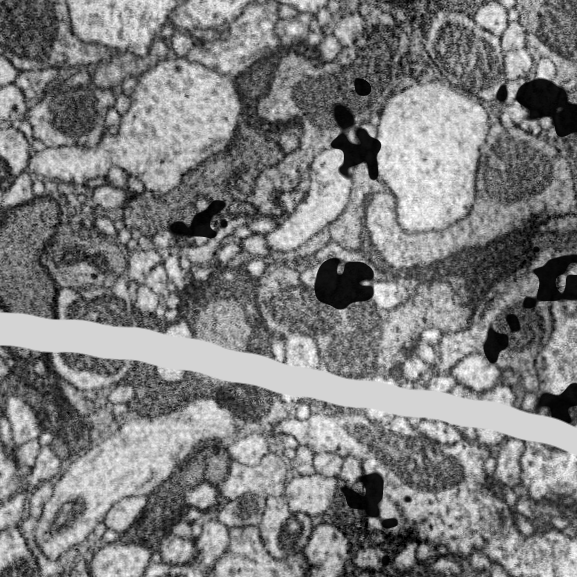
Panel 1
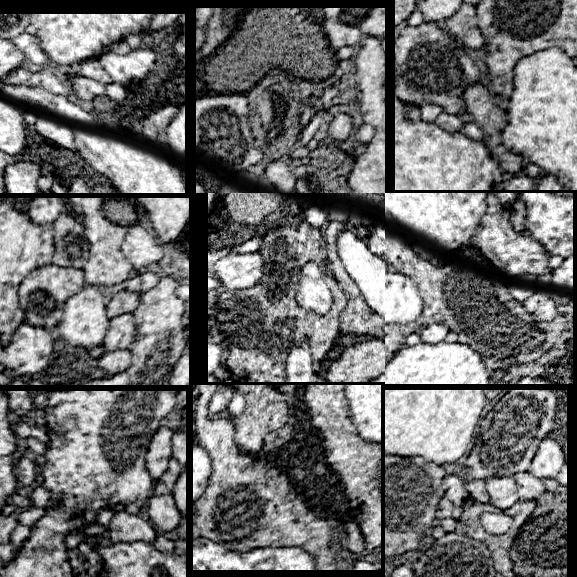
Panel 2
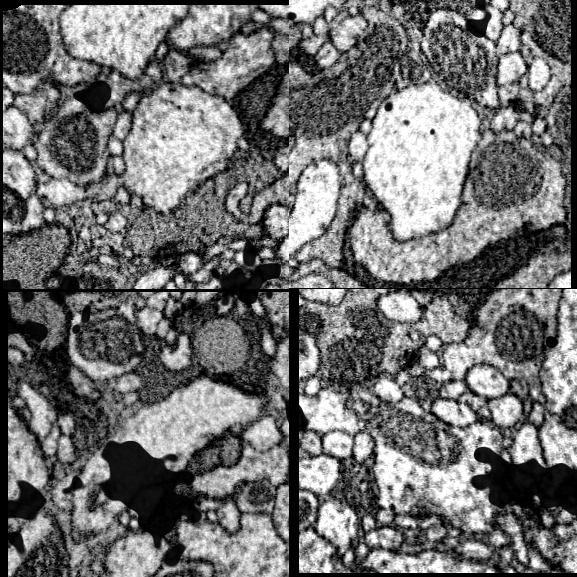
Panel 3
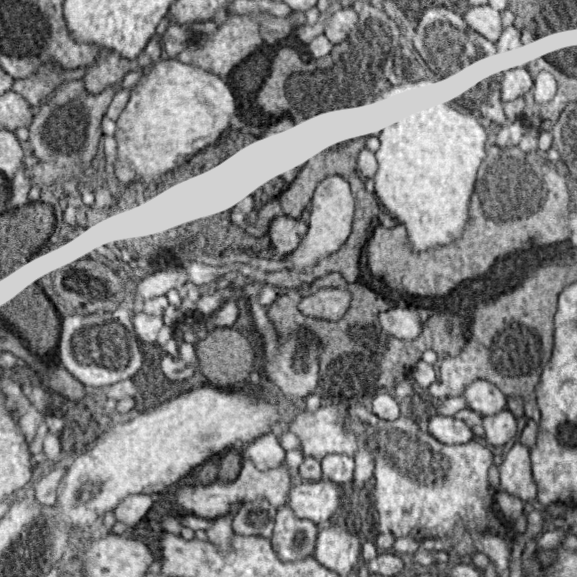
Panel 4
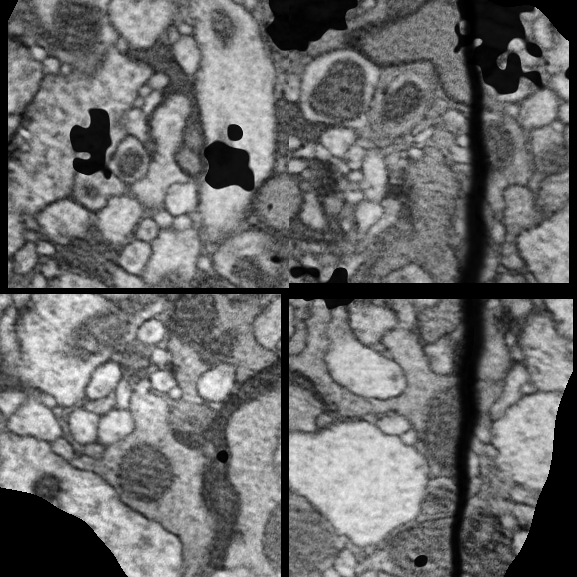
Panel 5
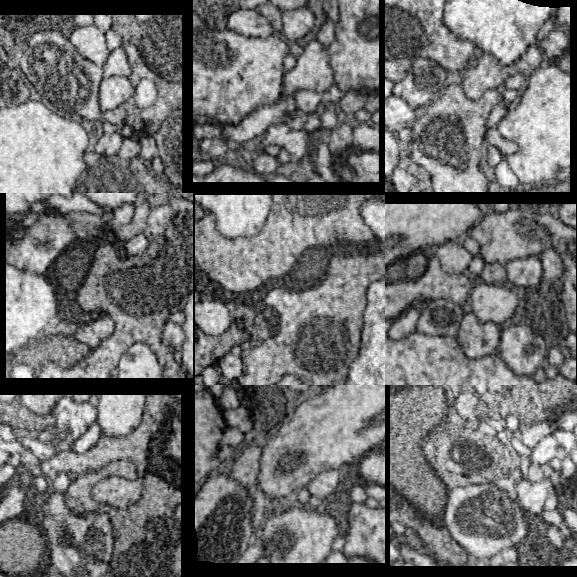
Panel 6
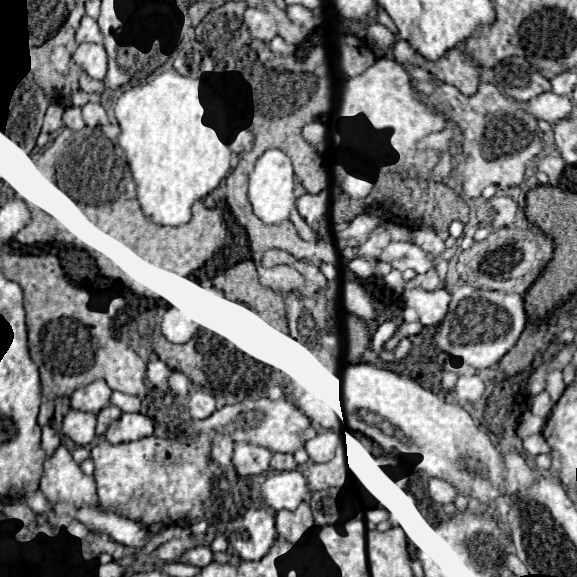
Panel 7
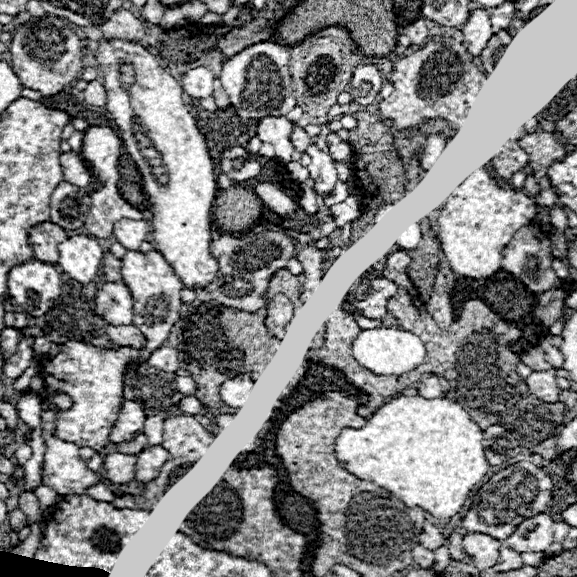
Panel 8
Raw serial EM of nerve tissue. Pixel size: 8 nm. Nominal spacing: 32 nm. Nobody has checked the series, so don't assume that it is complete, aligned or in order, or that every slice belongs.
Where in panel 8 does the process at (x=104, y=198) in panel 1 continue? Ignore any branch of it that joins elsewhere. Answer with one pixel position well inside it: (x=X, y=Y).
(x=442, y=80)

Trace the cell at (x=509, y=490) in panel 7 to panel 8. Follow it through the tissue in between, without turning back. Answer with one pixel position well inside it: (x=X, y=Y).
(x=121, y=24)

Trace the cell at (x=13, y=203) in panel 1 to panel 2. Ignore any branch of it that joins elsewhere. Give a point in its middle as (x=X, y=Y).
(x=339, y=36)

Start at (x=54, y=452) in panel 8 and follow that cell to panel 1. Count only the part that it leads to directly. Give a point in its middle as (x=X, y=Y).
(x=509, y=463)

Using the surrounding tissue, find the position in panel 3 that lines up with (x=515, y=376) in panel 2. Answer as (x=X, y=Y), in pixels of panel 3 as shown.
(x=419, y=56)

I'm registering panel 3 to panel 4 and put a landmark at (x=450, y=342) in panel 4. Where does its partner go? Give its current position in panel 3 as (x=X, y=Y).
(x=453, y=327)

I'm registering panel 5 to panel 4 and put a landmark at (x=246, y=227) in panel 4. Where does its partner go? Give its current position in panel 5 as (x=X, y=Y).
(x=397, y=272)

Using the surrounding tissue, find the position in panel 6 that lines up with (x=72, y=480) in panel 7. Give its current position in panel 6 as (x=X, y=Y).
(x=303, y=73)

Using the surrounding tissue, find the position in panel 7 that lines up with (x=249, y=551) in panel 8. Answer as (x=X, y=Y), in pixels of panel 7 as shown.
(x=31, y=305)

